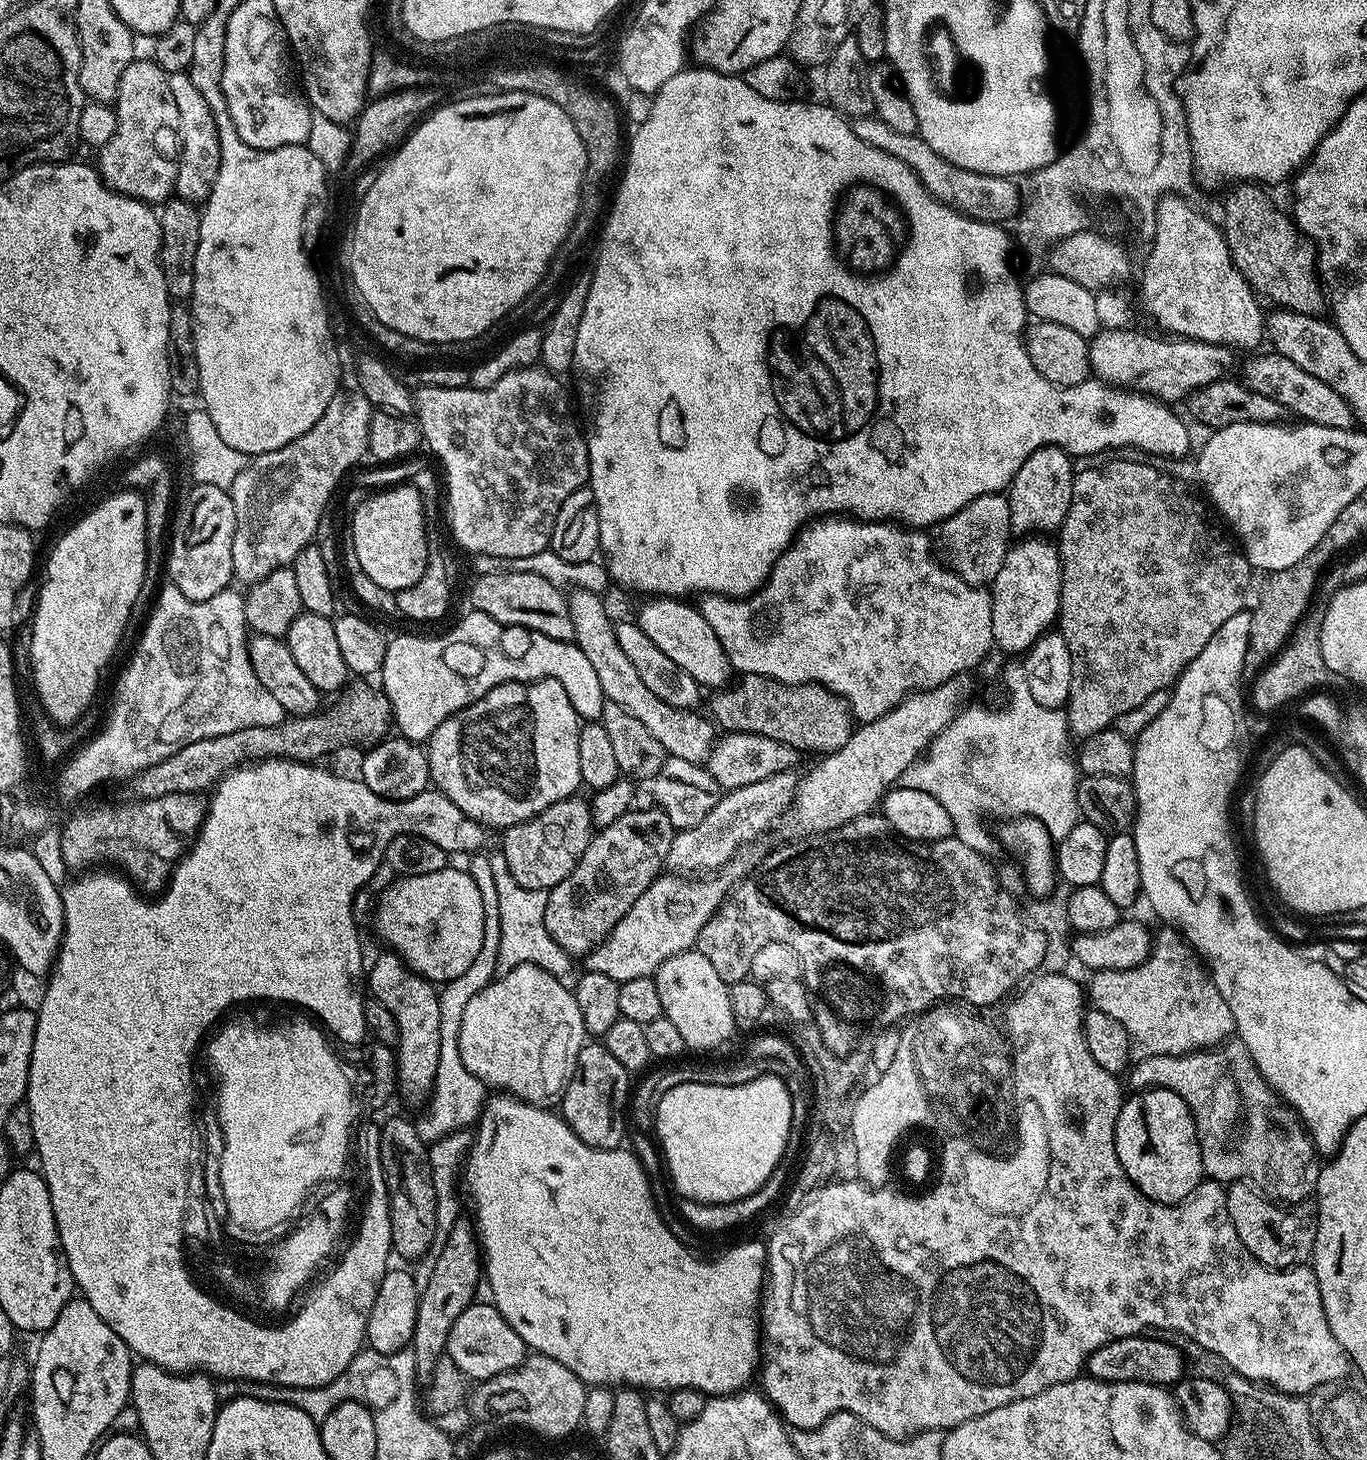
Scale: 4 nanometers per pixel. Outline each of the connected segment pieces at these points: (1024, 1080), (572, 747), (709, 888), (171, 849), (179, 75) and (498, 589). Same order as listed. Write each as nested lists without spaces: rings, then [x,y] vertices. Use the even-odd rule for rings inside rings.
[[[1044,976],[1041,980],[1035,980],[1031,981],[1033,984],[1021,996],[1013,995],[1011,997],[1011,1000],[1013,999],[1012,1004],[984,1006],[979,1010],[973,1010],[968,1006],[950,1008],[946,1006],[947,1003],[942,1002],[933,1005],[922,1013],[917,1013],[916,1016],[909,1019],[909,1022],[904,1026],[906,1028],[901,1029],[900,1042],[906,1045],[907,1052],[911,1052],[912,1067],[915,1069],[916,1080],[920,1084],[924,1096],[925,1114],[924,1119],[913,1121],[908,1128],[901,1131],[899,1139],[904,1142],[904,1150],[907,1152],[922,1148],[922,1150],[926,1150],[926,1153],[938,1158],[938,1175],[935,1177],[934,1183],[936,1182],[936,1185],[933,1186],[932,1192],[926,1193],[925,1196],[903,1196],[902,1193],[895,1192],[892,1186],[873,1186],[856,1178],[844,1180],[841,1184],[829,1182],[811,1198],[805,1199],[804,1205],[797,1212],[791,1213],[787,1217],[789,1220],[773,1234],[772,1241],[767,1241],[766,1287],[762,1292],[762,1372],[764,1368],[764,1388],[762,1387],[762,1392],[777,1413],[790,1424],[792,1422],[795,1429],[821,1428],[835,1412],[849,1412],[858,1418],[862,1418],[870,1426],[874,1426],[874,1430],[878,1430],[895,1440],[907,1440],[909,1436],[915,1436],[917,1432],[929,1432],[931,1428],[951,1430],[957,1428],[960,1424],[965,1424],[968,1420],[986,1414],[990,1410],[998,1410],[1010,1402],[1021,1398],[1030,1398],[1034,1394],[1053,1388],[1055,1384],[1062,1384],[1066,1380],[1073,1379],[1079,1373],[1076,1372],[1079,1368],[1081,1371],[1091,1352],[1106,1346],[1106,1342],[1114,1342],[1118,1338],[1135,1336],[1145,1330],[1152,1330],[1148,1328],[1165,1328],[1168,1332],[1172,1332],[1177,1328],[1186,1339],[1193,1340],[1198,1347],[1205,1348],[1208,1352],[1213,1352],[1220,1359],[1220,1362],[1231,1367],[1237,1374],[1244,1375],[1246,1379],[1264,1376],[1268,1381],[1274,1382],[1279,1390],[1299,1391],[1312,1384],[1321,1384],[1325,1378],[1340,1376],[1341,1373],[1345,1373],[1350,1369],[1348,1355],[1342,1350],[1342,1346],[1338,1346],[1338,1338],[1334,1338],[1334,1334],[1330,1334],[1330,1326],[1326,1322],[1326,1314],[1322,1310],[1320,1287],[1311,1267],[1293,1266],[1287,1270],[1267,1268],[1260,1260],[1254,1259],[1250,1253],[1245,1252],[1244,1245],[1241,1244],[1238,1234],[1228,1217],[1228,1194],[1225,1185],[1221,1181],[1211,1178],[1201,1179],[1200,1185],[1185,1200],[1179,1200],[1176,1204],[1158,1204],[1155,1200],[1143,1196],[1136,1189],[1135,1184],[1128,1179],[1128,1175],[1122,1170],[1122,1166],[1116,1158],[1116,1149],[1112,1142],[1113,1130],[1116,1128],[1116,1116],[1120,1113],[1122,1103],[1120,1084],[1116,1081],[1119,1079],[1113,1073],[1102,1070],[1098,1066],[1098,1062],[1094,1062],[1094,1058],[1088,1053],[1082,1027],[1082,1007],[1080,1008],[1082,988],[1079,988],[1068,976]],[[952,1148],[960,1153],[955,1156],[952,1153]],[[992,1148],[996,1152],[1004,1151],[1004,1153],[1001,1156],[992,1156]]]
[[[534,680],[531,684],[515,683],[494,686],[494,690],[487,692],[478,702],[474,702],[469,708],[456,713],[448,720],[444,720],[442,726],[438,726],[438,730],[434,730],[431,740],[427,741],[426,744],[428,771],[435,787],[443,792],[446,798],[450,798],[450,802],[454,802],[454,806],[458,806],[458,810],[462,810],[464,816],[469,816],[470,819],[476,820],[489,829],[503,830],[510,828],[513,824],[520,824],[523,820],[532,819],[542,810],[557,804],[559,800],[568,799],[577,791],[576,787],[581,787],[582,781],[578,770],[578,738],[580,737],[581,727],[581,718],[574,710],[570,698],[566,698],[566,690],[562,690],[562,682],[557,680]]]
[[[661,874],[656,881],[630,906],[630,910],[614,926],[603,942],[583,957],[583,967],[590,972],[606,974],[618,981],[652,976],[666,958],[674,958],[695,945],[702,926],[714,915],[726,899],[726,887],[720,878],[685,878],[680,874]],[[668,904],[681,904],[688,916],[668,916]]]
[[[175,792],[166,794],[162,798],[153,800],[133,799],[133,804],[116,804],[113,808],[100,808],[97,812],[80,812],[77,816],[72,816],[68,820],[68,825],[64,824],[61,834],[62,858],[65,859],[65,866],[68,870],[88,870],[93,866],[100,866],[103,860],[109,860],[112,865],[123,872],[127,879],[144,894],[160,894],[168,887],[168,882],[172,874],[173,867],[182,855],[180,840],[176,837],[176,832],[172,829],[172,824],[168,821],[168,808],[180,808],[180,832],[187,838],[195,837],[199,832],[201,824],[204,823],[206,811],[205,801],[195,792]]]
[[[174,72],[168,77],[170,94],[174,94],[174,102],[178,106],[178,122],[180,123],[180,169],[176,175],[175,195],[182,200],[200,206],[207,200],[220,169],[220,147],[216,123],[212,117],[206,98],[194,86],[188,72]]]
[[[483,573],[472,584],[472,605],[477,612],[494,618],[499,624],[513,624],[541,632],[555,640],[571,641],[574,622],[568,609],[567,595],[537,573]],[[561,592],[561,593],[560,593]]]

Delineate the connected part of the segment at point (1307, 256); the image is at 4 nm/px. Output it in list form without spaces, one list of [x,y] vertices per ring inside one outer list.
[[[1240,182],[1229,188],[1222,231],[1236,269],[1246,277],[1253,292],[1277,300],[1281,309],[1317,315],[1319,308],[1325,307],[1326,296],[1318,279],[1313,245],[1300,244],[1302,236],[1295,223],[1276,209],[1259,183]]]

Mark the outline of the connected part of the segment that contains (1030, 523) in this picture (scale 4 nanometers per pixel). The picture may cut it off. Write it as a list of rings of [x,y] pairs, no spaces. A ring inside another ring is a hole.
[[[1053,447],[1034,450],[1034,454],[1030,454],[1030,458],[1026,458],[1026,462],[1022,462],[1022,470],[1018,470],[1018,474],[1014,474],[1012,483],[1006,492],[1013,533],[1032,534],[1035,533],[1032,532],[1035,528],[1041,528],[1044,531],[1041,533],[1052,534],[1059,529],[1070,510],[1071,490],[1074,486],[1074,467],[1072,468],[1072,464],[1074,464],[1073,457],[1063,452],[1061,448]]]

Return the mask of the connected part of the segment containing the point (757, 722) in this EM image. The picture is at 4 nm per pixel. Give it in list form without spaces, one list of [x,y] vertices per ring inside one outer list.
[[[751,674],[738,680],[713,695],[716,697],[712,700],[711,715],[721,729],[725,728],[725,733],[758,734],[795,748],[800,754],[837,752],[839,748],[846,746],[846,742],[852,736],[852,709],[844,697],[839,696],[837,692],[831,692],[829,688],[809,683],[783,684],[765,676]]]

